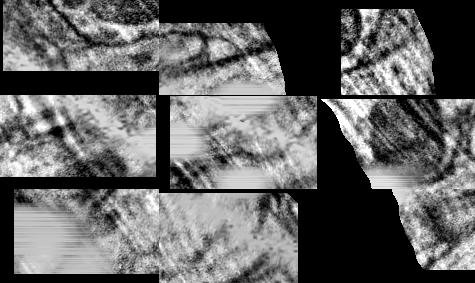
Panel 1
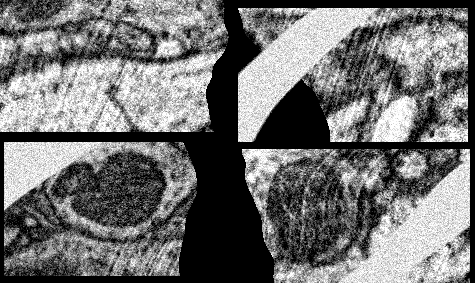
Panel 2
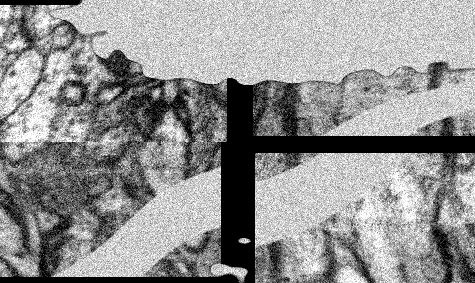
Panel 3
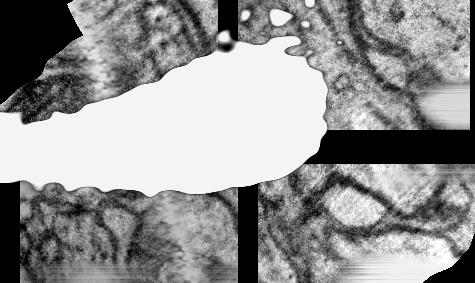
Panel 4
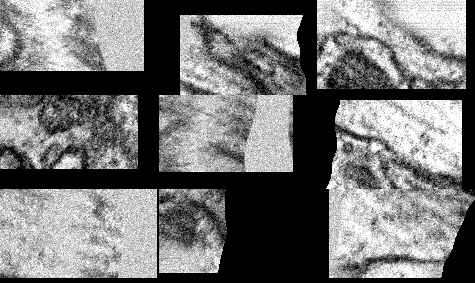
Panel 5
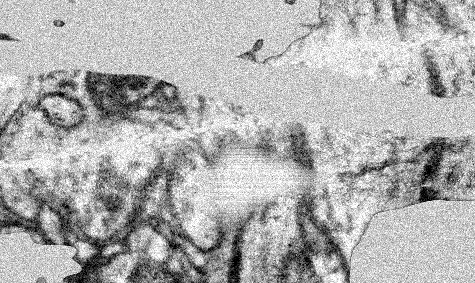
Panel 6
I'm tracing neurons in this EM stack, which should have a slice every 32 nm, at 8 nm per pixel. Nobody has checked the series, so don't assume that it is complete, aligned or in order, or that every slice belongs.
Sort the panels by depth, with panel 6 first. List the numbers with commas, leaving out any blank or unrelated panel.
6, 5, 3, 2, 1, 4

